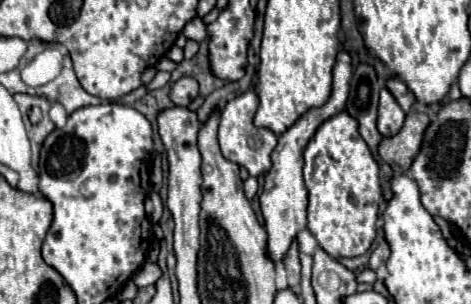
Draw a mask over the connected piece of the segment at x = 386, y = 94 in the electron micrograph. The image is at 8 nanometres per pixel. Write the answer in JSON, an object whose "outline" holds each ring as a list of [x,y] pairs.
{"outline":[[[383,88],[381,90],[381,102],[379,102],[377,130],[385,138],[395,136],[395,132],[399,132],[399,128],[403,126],[403,120],[405,120],[405,112],[399,108],[399,104],[391,96],[391,92],[387,88]]]}

